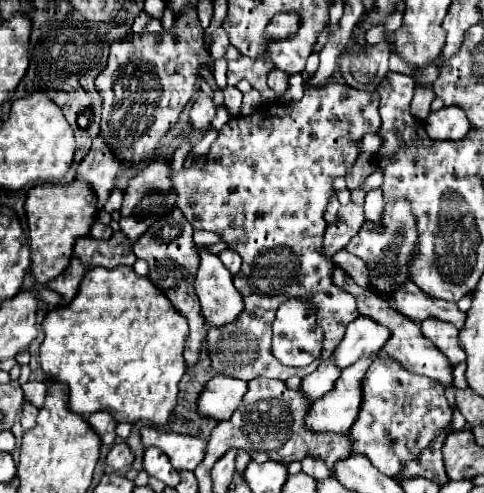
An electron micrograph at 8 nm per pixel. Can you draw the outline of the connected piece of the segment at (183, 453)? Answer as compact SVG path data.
M142 427L142 443L144 447L160 447L168 457L170 463L182 471L194 471L196 465L204 459L206 441L192 435L160 431L156 427Z

